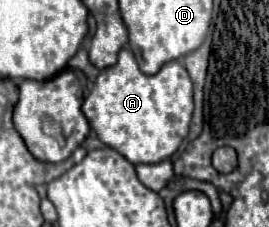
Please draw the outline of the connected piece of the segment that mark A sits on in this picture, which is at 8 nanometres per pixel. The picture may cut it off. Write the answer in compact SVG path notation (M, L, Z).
M123 48L117 64L97 76L91 94L83 102L83 114L105 146L123 154L131 164L155 164L171 158L189 132L193 84L185 66L175 60L153 76L143 74L133 52Z

